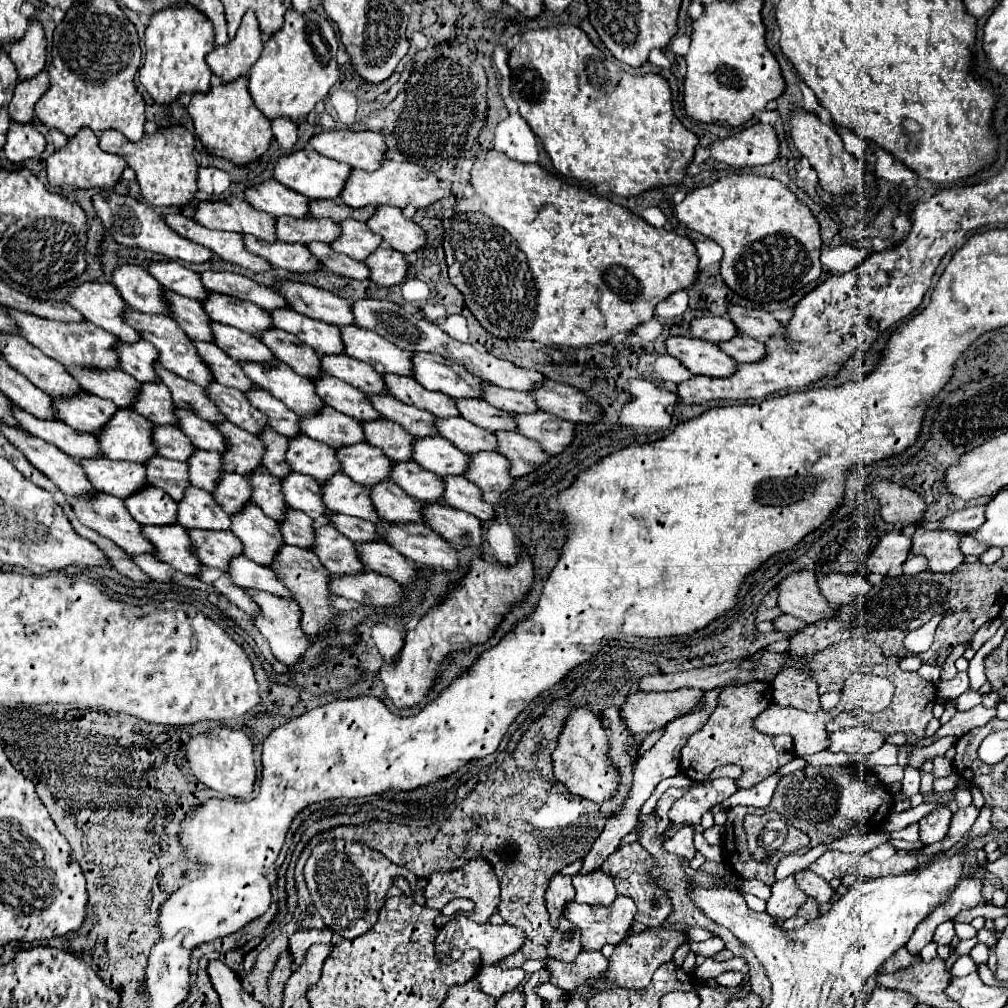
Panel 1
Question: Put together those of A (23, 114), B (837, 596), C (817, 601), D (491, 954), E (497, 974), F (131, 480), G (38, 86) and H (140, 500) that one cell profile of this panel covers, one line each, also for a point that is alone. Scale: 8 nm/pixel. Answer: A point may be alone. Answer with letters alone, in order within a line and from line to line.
A G
B
C
D
E
F
H

